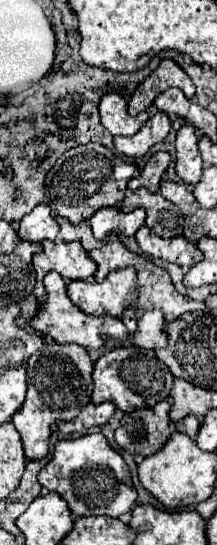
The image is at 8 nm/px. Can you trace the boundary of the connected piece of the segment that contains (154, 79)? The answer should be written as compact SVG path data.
M161 60L161 64L157 66L155 72L151 72L133 92L131 100L129 100L129 114L137 116L139 112L147 110L147 106L153 104L153 100L167 88L177 86L179 90L183 90L187 94L187 98L195 96L195 86L191 82L191 78L177 66L177 62L173 60Z

